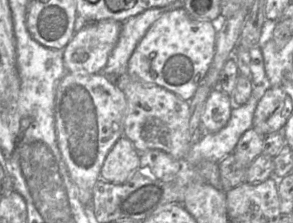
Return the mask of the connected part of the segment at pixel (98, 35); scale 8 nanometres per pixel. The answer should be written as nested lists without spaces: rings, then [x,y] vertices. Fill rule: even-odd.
[[[104,19],[87,22],[75,32],[63,49],[67,72],[95,74],[102,72],[109,54],[115,47],[122,22]]]

